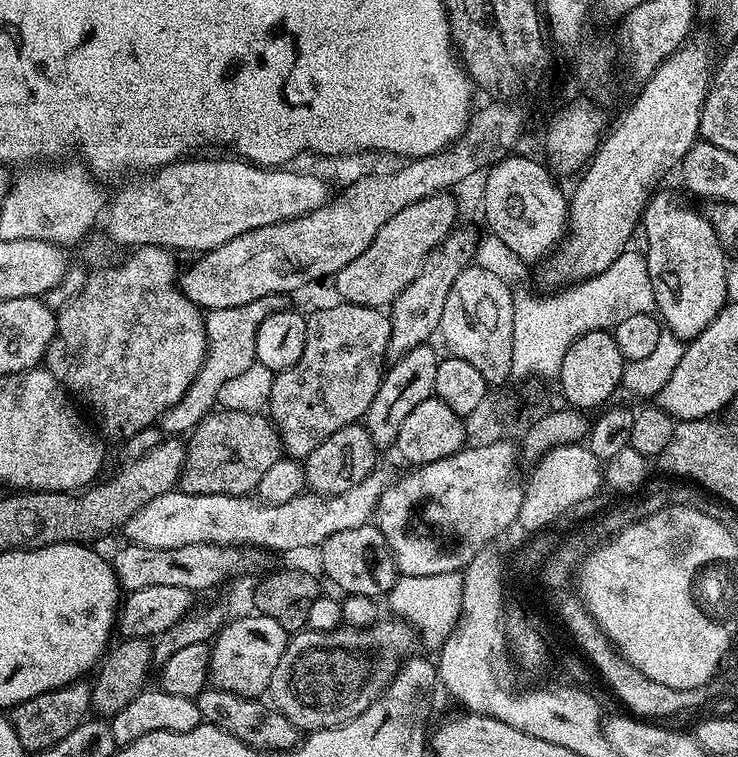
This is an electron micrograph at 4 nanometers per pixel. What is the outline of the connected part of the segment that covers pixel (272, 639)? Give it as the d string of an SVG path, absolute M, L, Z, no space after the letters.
M251 615L229 619L211 641L208 678L215 687L230 690L232 694L260 698L267 693L274 666L278 666L278 661L282 659L290 636L282 626L278 626L278 622L274 622L274 618Z

